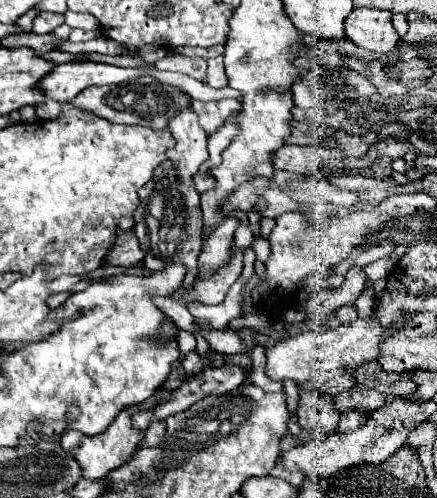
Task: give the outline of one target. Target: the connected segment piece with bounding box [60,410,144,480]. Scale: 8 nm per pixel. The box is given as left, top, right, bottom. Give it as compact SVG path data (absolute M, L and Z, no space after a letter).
M122 410L102 434L86 436L77 430L70 430L62 435L60 444L64 452L70 452L80 462L86 480L100 480L114 468L126 464L126 460L130 458L130 452L134 452L142 436L144 432L132 426L132 414L128 410Z

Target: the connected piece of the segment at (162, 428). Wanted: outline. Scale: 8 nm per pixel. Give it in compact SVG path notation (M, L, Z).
M156 420L154 424L150 424L150 428L146 430L144 440L138 444L138 448L148 448L154 444L162 444L162 436L166 436L166 422L164 420Z

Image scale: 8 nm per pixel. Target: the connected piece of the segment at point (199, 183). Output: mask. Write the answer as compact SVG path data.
M198 172L194 174L194 182L196 182L196 190L202 194L210 188L214 188L214 178L210 176L210 172Z

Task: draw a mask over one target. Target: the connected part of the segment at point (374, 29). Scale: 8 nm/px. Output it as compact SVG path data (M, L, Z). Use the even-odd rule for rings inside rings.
M354 8L346 18L344 34L358 48L380 54L392 52L400 40L392 26L392 12L372 8Z

